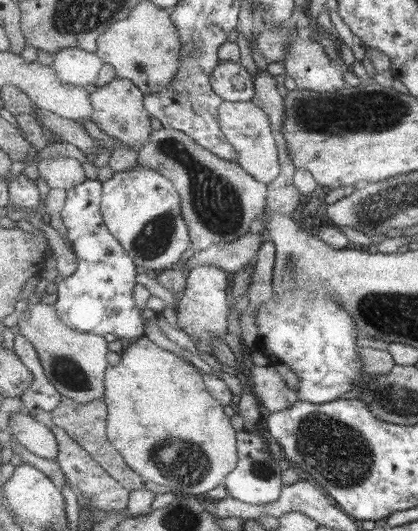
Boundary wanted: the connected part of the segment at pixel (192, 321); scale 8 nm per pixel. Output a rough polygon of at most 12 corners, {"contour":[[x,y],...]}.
{"contour":[[189,271],[177,324],[201,340],[230,330],[229,274]]}

